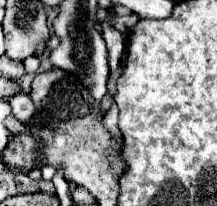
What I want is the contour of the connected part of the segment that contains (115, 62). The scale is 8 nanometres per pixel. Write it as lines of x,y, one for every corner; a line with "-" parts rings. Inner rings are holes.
102,21
102,37
106,41
108,53
110,53
110,79
108,79
108,89
112,95
116,93
116,81
122,73
122,61
126,57
127,38
120,31
116,31
110,21

